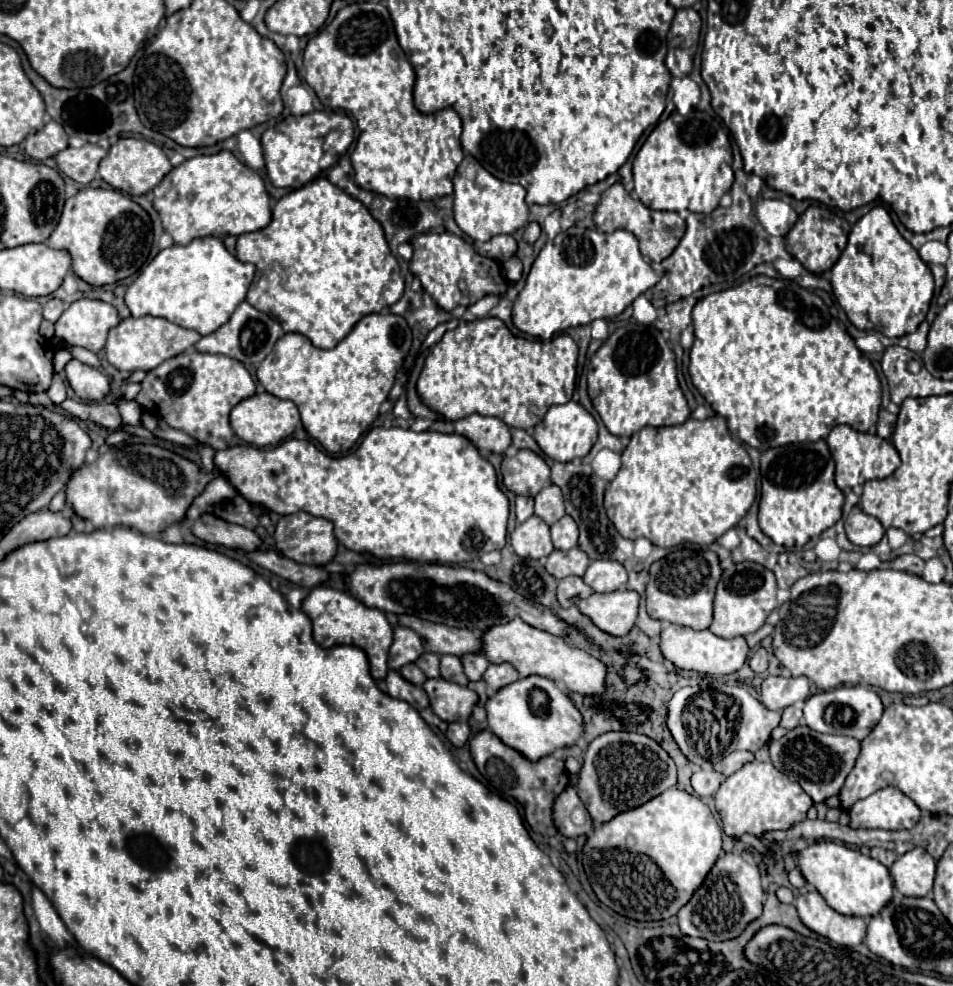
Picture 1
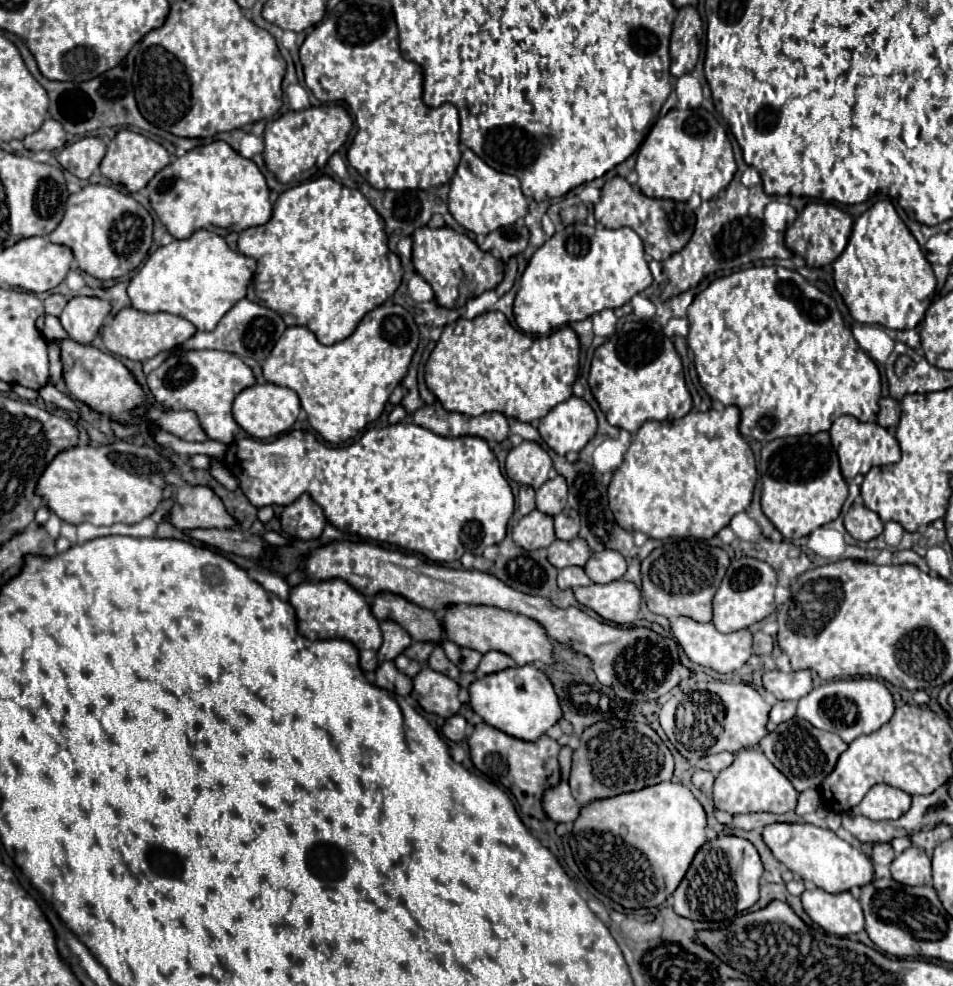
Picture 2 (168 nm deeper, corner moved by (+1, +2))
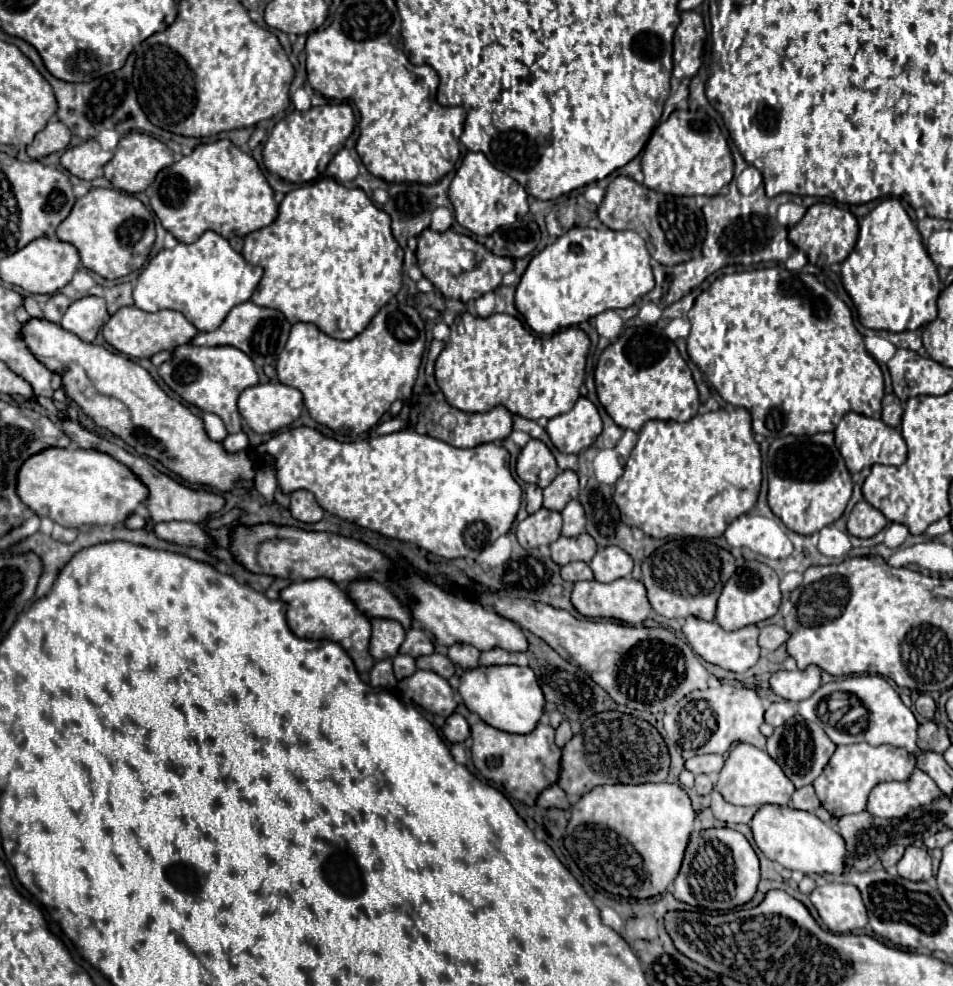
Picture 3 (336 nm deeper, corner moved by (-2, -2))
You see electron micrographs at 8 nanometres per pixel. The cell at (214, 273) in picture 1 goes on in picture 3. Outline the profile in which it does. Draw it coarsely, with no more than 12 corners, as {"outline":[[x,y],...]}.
{"outline":[[226,238],[158,252],[133,287],[146,312],[200,332],[252,296],[264,270]]}

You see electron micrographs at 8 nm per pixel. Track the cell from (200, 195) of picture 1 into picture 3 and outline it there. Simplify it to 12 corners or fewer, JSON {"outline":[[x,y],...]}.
{"outline":[[200,144],[146,190],[178,242],[276,220],[258,162]]}

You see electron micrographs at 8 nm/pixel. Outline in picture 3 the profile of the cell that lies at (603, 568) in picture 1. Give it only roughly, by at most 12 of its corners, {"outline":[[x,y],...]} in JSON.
{"outline":[[618,546],[600,548],[590,560],[598,582],[632,572],[632,558]]}

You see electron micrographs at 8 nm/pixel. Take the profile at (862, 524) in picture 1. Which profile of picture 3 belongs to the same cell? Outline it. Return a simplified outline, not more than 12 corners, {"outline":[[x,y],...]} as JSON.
{"outline":[[858,502],[848,516],[848,534],[870,538],[888,526],[886,516]]}

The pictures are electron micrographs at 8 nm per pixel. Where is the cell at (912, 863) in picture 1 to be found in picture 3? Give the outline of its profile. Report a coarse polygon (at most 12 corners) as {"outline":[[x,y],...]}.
{"outline":[[908,846],[898,862],[906,880],[930,880],[932,860],[926,848]]}

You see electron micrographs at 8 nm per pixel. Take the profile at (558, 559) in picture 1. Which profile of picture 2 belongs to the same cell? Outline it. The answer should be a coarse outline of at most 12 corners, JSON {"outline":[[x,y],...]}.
{"outline":[[583,538],[555,540],[547,560],[559,570],[585,566],[591,552]]}

